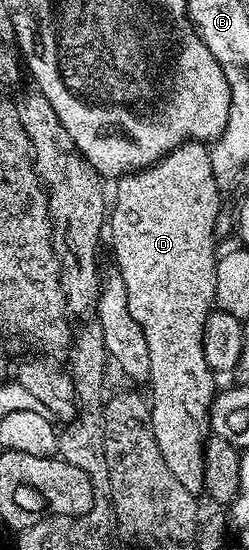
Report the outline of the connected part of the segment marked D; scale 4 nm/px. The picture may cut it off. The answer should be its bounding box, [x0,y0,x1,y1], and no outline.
[108,143,224,494]

